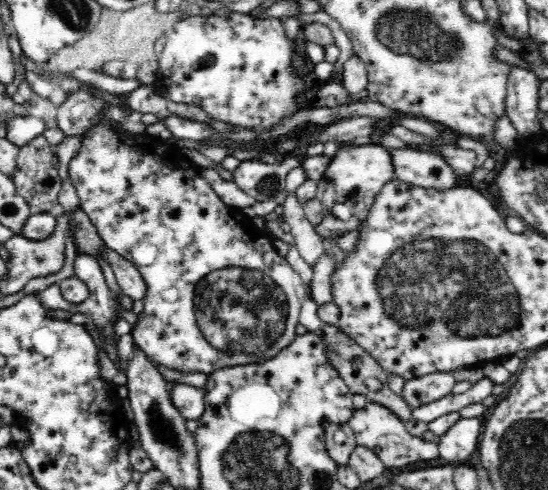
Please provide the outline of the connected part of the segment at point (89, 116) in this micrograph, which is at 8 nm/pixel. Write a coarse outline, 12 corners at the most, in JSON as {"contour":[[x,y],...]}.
{"contour":[[78,90],[57,108],[65,138],[84,135],[99,122],[102,100]]}

